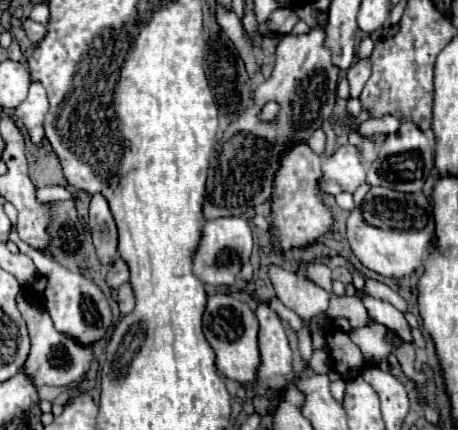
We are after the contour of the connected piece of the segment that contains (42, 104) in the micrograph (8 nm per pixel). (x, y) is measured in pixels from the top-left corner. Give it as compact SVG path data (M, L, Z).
M32 82L28 98L16 108L16 116L22 120L34 146L42 146L44 142L44 118L48 114L48 108L50 104L44 86L40 82Z

